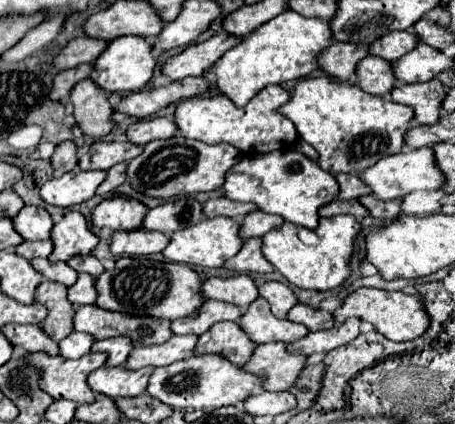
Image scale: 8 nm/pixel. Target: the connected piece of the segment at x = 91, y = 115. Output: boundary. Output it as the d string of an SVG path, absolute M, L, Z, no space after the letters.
M85 79L79 81L73 91L71 91L71 103L73 103L73 117L77 121L77 125L83 129L85 135L91 135L95 139L101 139L105 135L109 135L113 131L113 105L109 103L109 93L101 91L101 87L97 87L97 83L93 83L93 79Z

